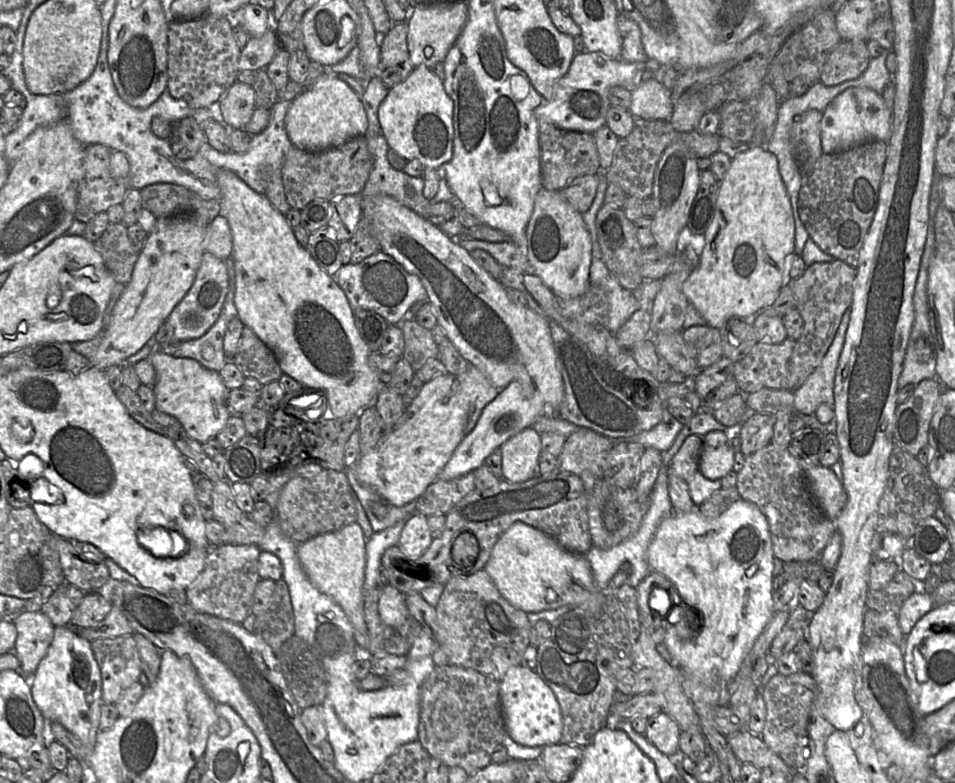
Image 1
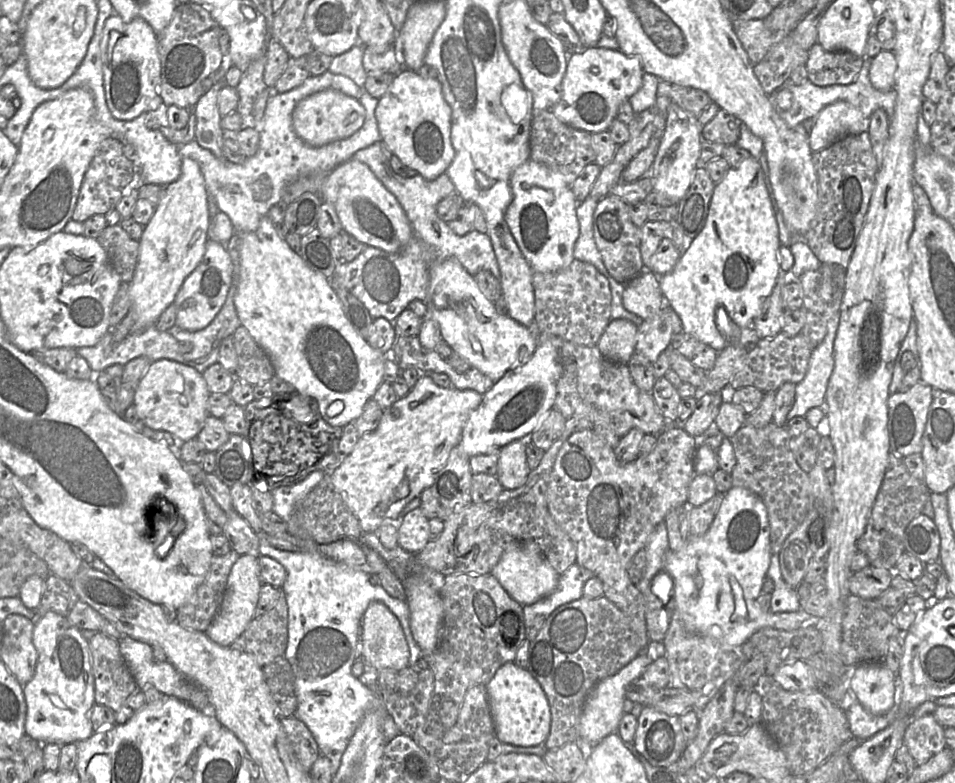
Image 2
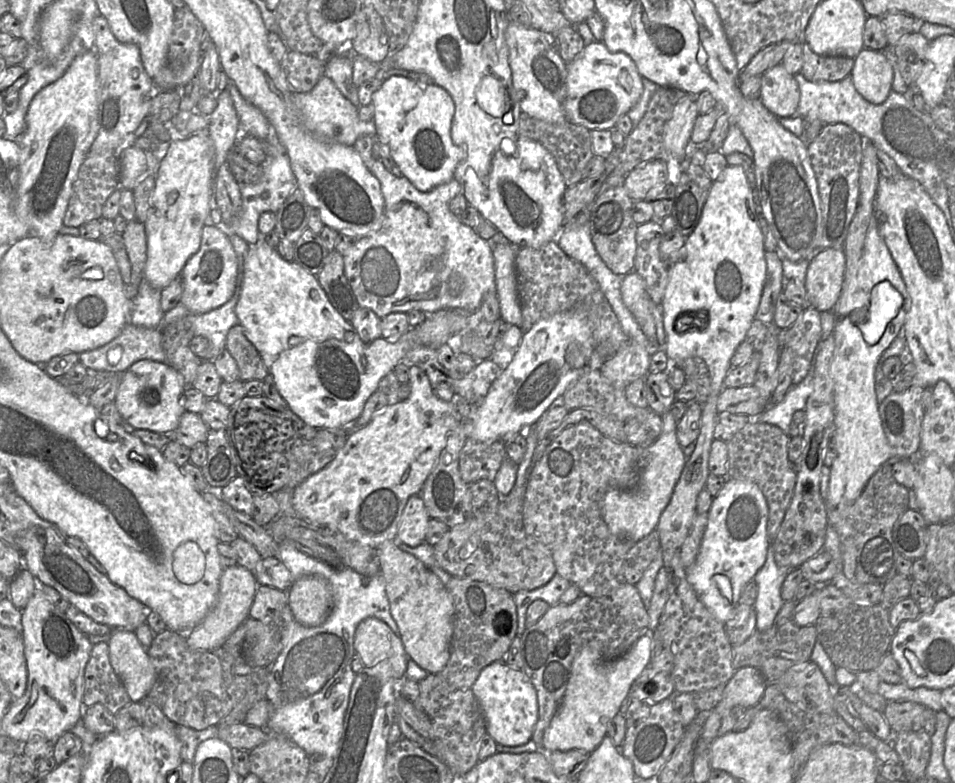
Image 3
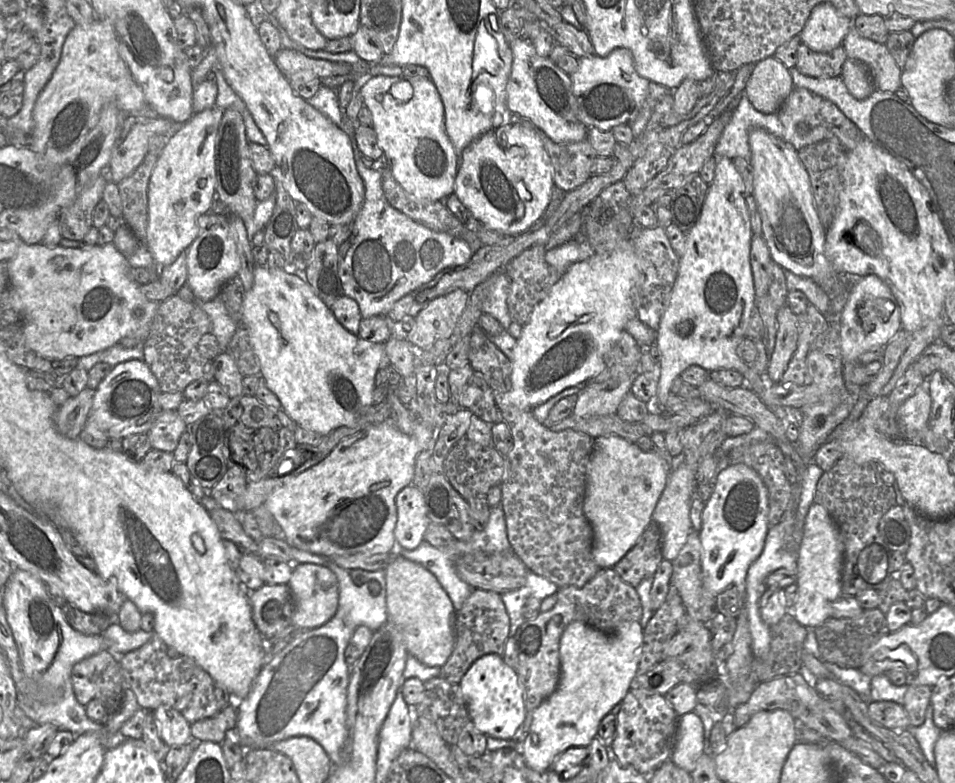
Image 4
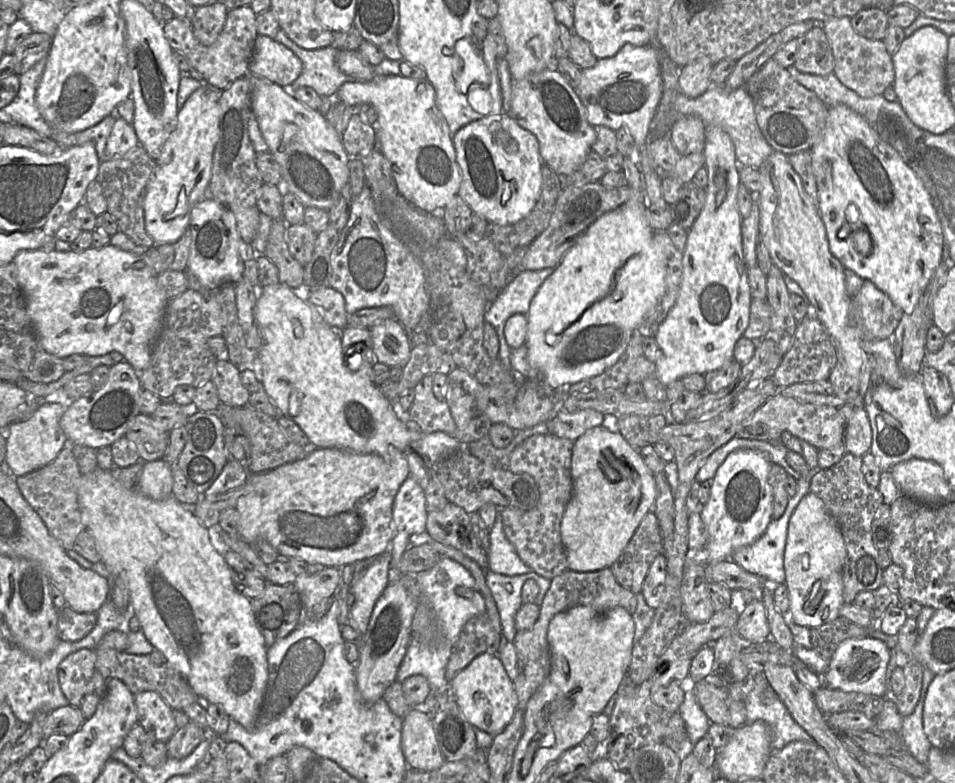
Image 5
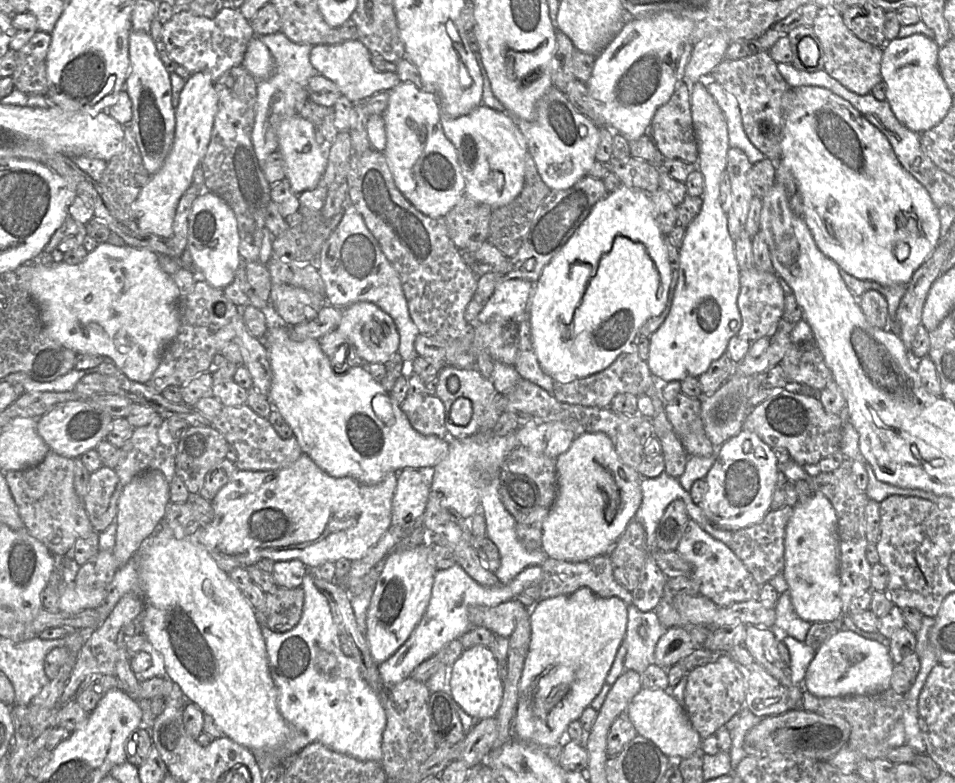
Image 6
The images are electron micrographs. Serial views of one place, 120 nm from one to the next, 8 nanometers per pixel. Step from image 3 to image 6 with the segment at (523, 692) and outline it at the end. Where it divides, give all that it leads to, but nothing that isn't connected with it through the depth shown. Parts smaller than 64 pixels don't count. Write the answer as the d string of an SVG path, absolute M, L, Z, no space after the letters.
M485 646L463 650L452 666L450 694L454 701L474 720L495 717L502 702L504 685L499 676L499 663Z

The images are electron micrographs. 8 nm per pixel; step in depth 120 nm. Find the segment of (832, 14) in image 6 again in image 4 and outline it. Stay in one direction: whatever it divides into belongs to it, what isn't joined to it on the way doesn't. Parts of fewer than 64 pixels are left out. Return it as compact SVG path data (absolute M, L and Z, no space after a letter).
M852 26L843 39L842 47L848 59L855 59L866 65L876 90L894 93L902 87L902 70L885 44L863 37Z

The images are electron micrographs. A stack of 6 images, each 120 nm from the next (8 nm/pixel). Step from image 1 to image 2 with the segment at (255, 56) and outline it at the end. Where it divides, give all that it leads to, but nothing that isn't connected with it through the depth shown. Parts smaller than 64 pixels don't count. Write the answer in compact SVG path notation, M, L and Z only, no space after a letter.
M229 54L223 55L222 64L214 75L214 85L199 98L193 109L196 115L194 141L218 158L224 156L222 116L218 110L217 96L220 89L225 86L225 75L232 66Z

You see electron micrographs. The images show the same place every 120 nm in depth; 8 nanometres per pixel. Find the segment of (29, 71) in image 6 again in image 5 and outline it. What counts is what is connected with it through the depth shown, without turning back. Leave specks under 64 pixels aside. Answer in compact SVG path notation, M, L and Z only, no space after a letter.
M31 33L13 52L15 58L14 74L20 76L29 70L42 57L47 56L51 39L45 33Z

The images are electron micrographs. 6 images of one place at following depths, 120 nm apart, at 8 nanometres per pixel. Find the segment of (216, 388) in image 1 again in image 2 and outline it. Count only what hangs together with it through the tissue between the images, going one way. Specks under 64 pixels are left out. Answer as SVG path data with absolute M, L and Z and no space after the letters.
M159 359L151 362L139 380L133 405L145 426L167 431L179 440L187 441L197 437L206 418L210 416L207 410L210 394L207 383L198 370L172 360Z

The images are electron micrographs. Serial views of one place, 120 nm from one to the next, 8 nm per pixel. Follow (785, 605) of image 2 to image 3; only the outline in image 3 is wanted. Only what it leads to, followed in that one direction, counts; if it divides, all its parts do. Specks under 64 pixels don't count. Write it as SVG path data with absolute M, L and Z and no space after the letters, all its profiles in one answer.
M771 542L766 561L753 578L758 587L753 605L756 611L756 631L765 631L772 627L777 614L784 605L781 588L788 571L790 570L777 565Z

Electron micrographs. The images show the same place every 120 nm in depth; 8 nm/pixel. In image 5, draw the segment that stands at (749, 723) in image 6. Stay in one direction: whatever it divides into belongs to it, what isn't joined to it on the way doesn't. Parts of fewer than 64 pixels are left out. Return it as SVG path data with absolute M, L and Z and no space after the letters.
M763 670L751 679L751 690L745 699L745 707L745 724L762 720L768 725L772 752L785 748L792 741L815 741L793 719Z

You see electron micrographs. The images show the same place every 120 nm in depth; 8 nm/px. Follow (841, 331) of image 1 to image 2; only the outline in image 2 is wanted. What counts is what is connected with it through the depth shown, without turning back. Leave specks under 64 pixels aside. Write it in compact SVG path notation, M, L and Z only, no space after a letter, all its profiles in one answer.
M837 312L828 321L824 339L811 354L805 377L795 384L795 402L787 415L788 420L805 416L811 408L824 404L828 381L834 368L833 346L839 321L840 313Z

